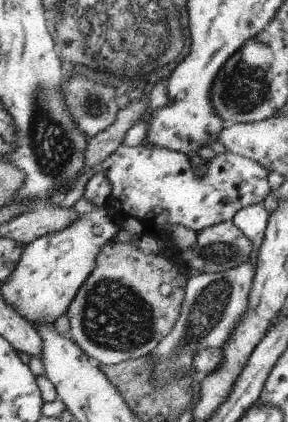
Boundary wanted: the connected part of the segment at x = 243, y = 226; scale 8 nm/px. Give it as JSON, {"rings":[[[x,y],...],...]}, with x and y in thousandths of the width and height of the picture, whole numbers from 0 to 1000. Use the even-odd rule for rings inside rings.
{"rings":[[[906,481],[837,493],[809,512],[809,531],[865,564],[885,602],[896,600],[910,583],[938,512]]]}

